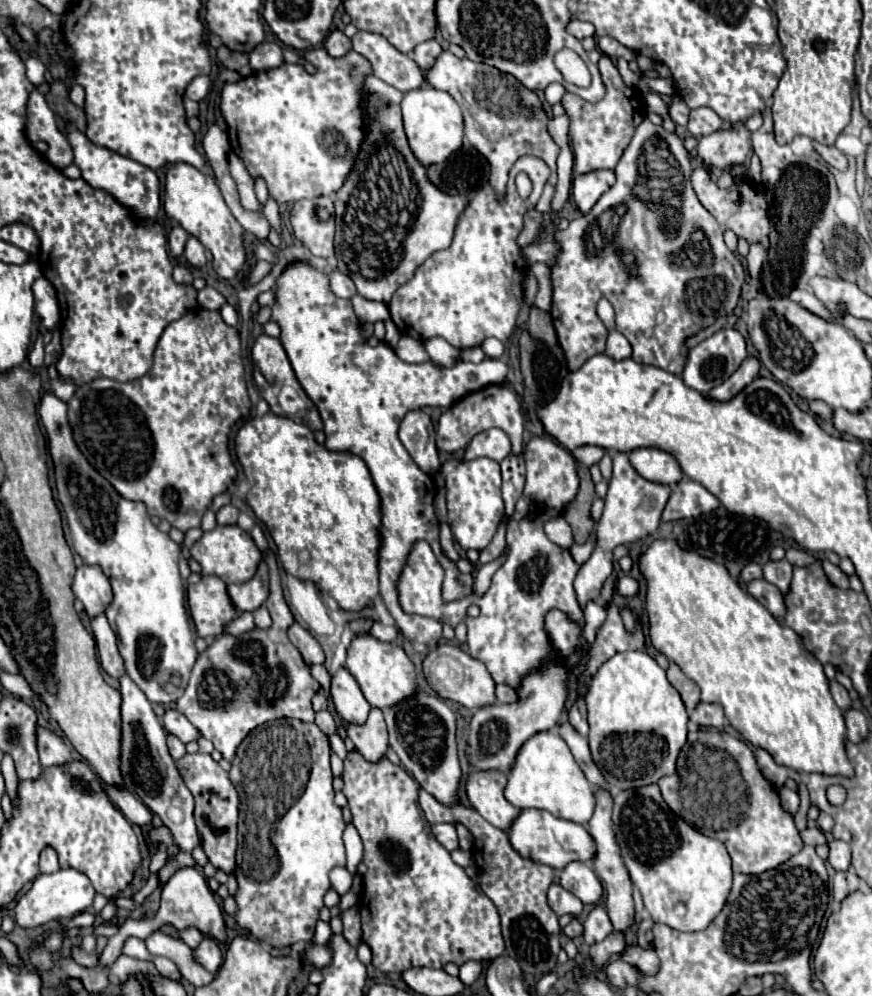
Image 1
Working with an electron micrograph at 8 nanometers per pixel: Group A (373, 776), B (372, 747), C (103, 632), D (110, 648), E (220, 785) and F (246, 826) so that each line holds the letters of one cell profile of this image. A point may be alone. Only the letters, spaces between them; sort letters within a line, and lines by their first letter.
A
B
C D
E
F

